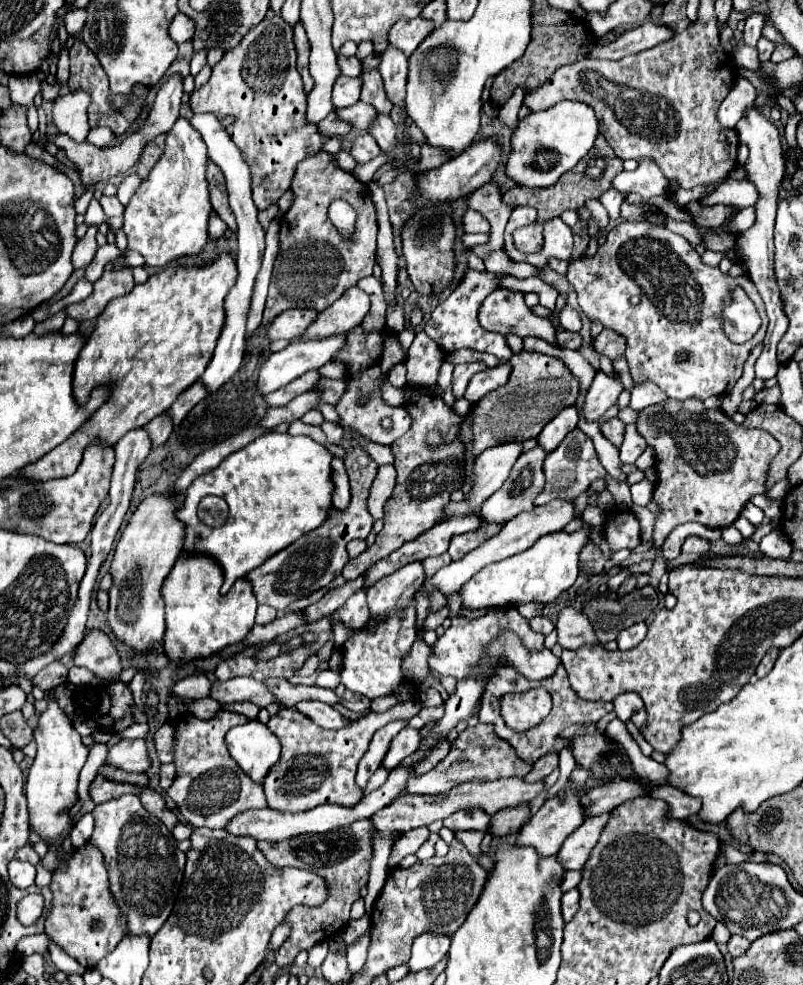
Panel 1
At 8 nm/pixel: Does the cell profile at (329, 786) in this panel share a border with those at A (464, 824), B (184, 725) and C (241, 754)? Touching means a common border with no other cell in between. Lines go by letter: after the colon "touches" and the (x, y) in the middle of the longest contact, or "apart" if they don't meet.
A: apart
B: touches (264, 795)
C: touches (280, 751)

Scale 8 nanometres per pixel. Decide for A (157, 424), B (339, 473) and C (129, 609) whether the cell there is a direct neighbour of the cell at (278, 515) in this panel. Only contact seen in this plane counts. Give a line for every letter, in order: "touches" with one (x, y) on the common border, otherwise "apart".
A: apart
B: touches (332, 481)
C: touches (182, 525)

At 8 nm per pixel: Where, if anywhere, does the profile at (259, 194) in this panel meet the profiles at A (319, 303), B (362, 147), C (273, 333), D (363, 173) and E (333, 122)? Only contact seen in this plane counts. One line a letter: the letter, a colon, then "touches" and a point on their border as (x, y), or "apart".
A: touches (297, 164)
B: apart
C: apart
D: apart
E: touches (321, 133)

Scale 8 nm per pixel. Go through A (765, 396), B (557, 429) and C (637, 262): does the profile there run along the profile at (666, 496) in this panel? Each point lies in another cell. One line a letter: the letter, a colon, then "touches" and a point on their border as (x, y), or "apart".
A: apart
B: apart
C: touches (686, 398)

